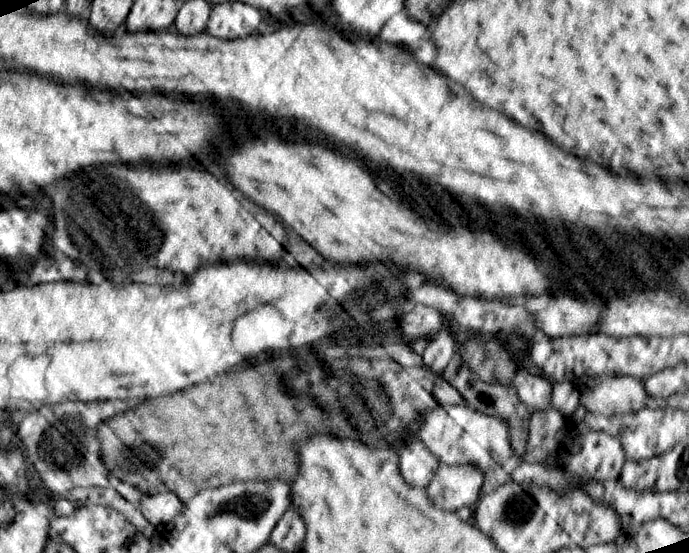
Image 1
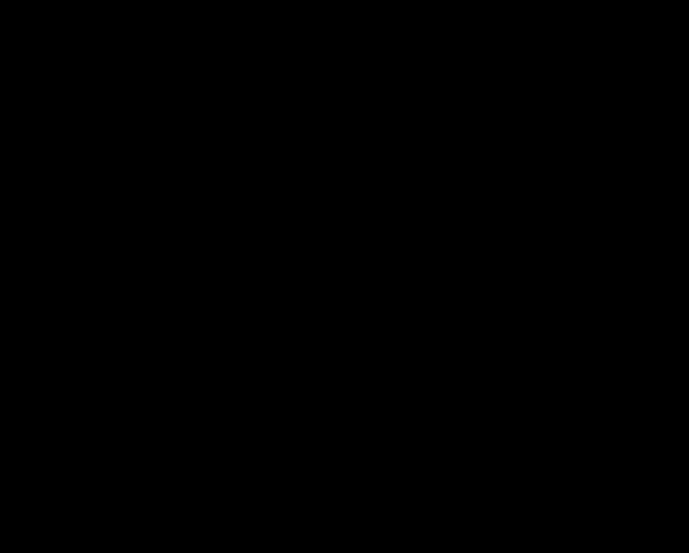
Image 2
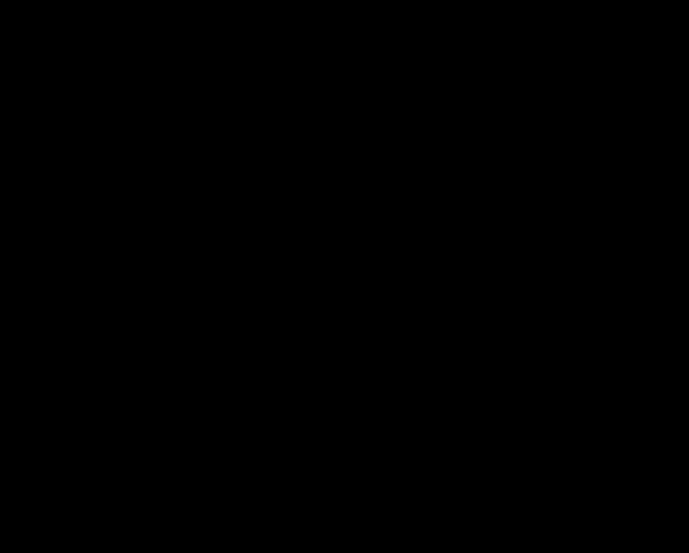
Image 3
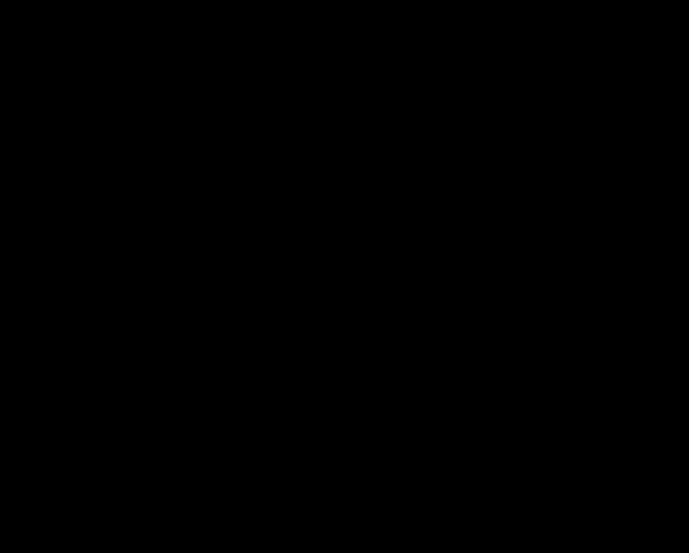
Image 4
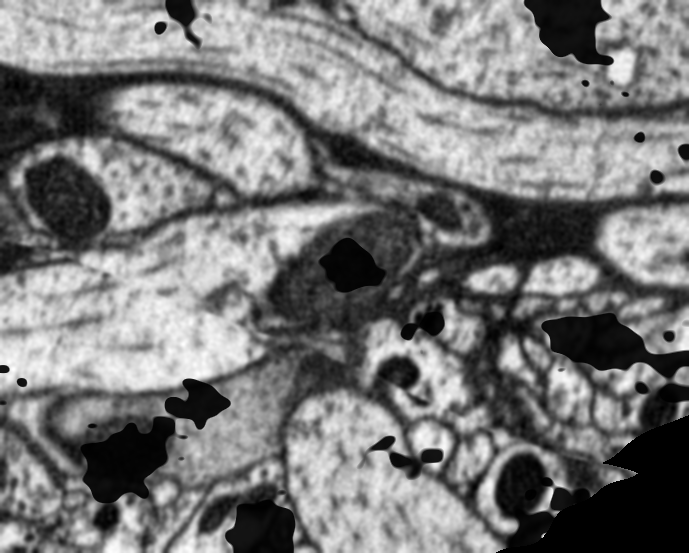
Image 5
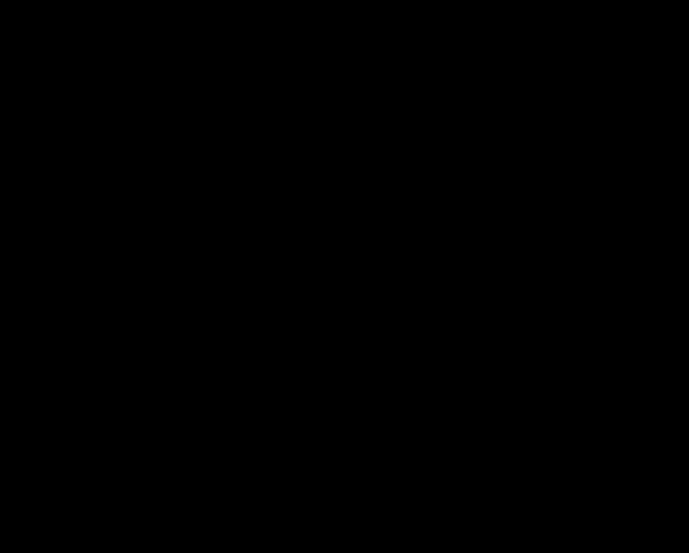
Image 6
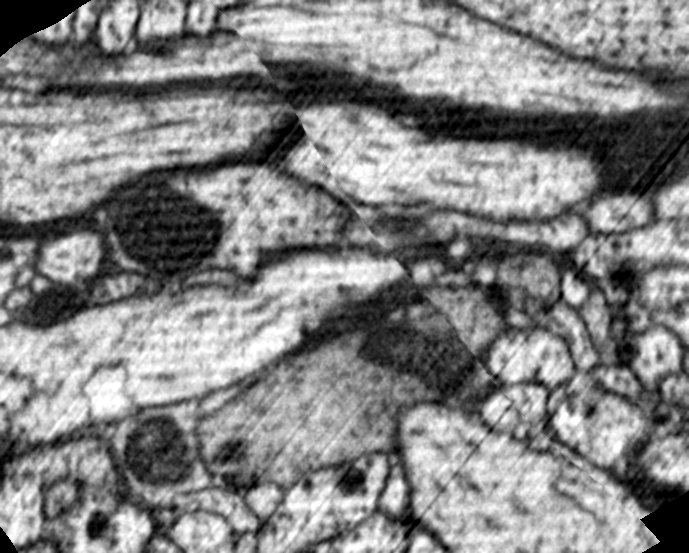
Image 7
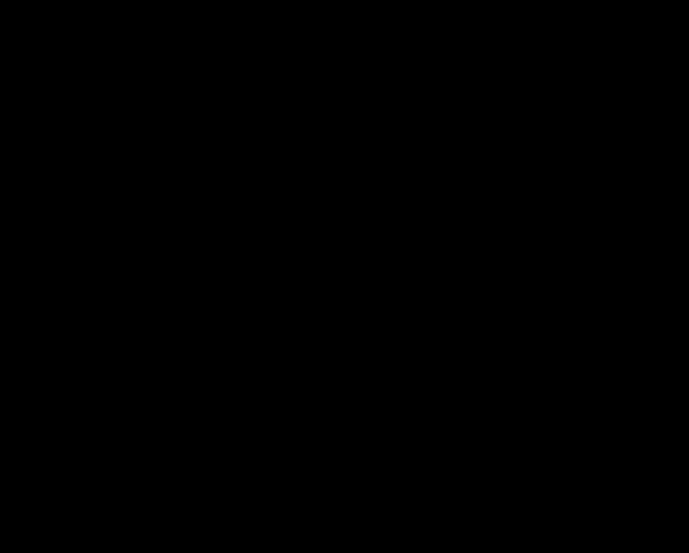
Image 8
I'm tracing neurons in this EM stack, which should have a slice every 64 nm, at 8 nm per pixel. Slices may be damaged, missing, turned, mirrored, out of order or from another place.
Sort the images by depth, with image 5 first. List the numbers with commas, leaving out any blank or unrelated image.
5, 1, 7

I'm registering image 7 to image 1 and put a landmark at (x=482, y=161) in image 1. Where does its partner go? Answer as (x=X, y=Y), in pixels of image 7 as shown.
(x=493, y=76)

